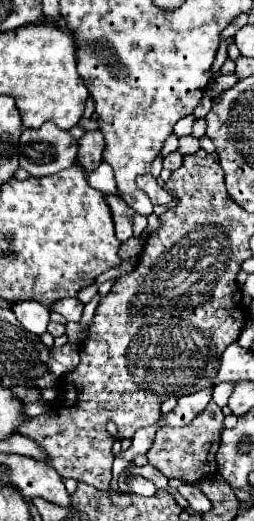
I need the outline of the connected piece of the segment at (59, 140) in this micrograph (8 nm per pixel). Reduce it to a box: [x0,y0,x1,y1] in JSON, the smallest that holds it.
[20,123,76,177]

